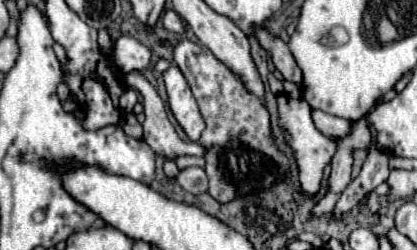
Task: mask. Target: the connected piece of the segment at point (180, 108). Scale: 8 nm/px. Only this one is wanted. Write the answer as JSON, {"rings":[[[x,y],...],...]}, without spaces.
{"rings":[[[175,64],[169,66],[169,70],[163,74],[163,80],[165,80],[167,96],[169,96],[169,108],[175,116],[175,120],[185,130],[189,140],[197,142],[205,128],[205,122],[203,122],[199,106],[191,94],[189,84],[185,82],[181,70]]]}

